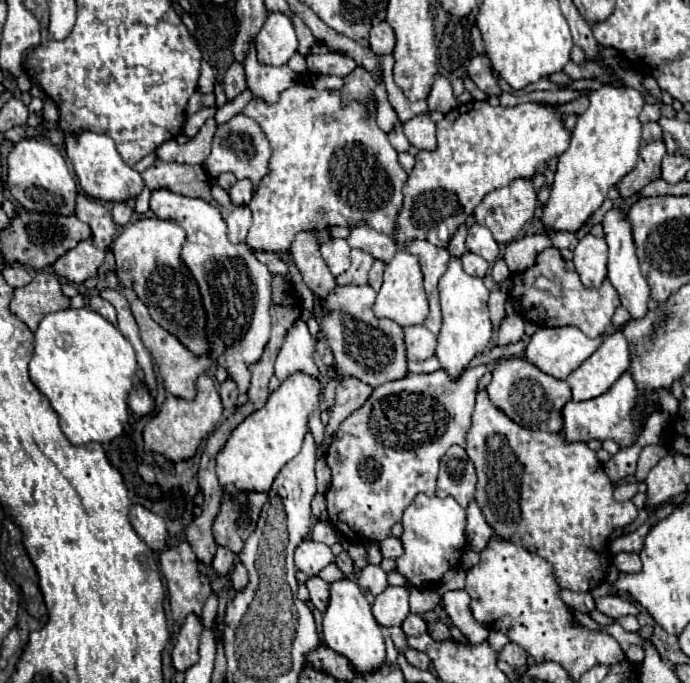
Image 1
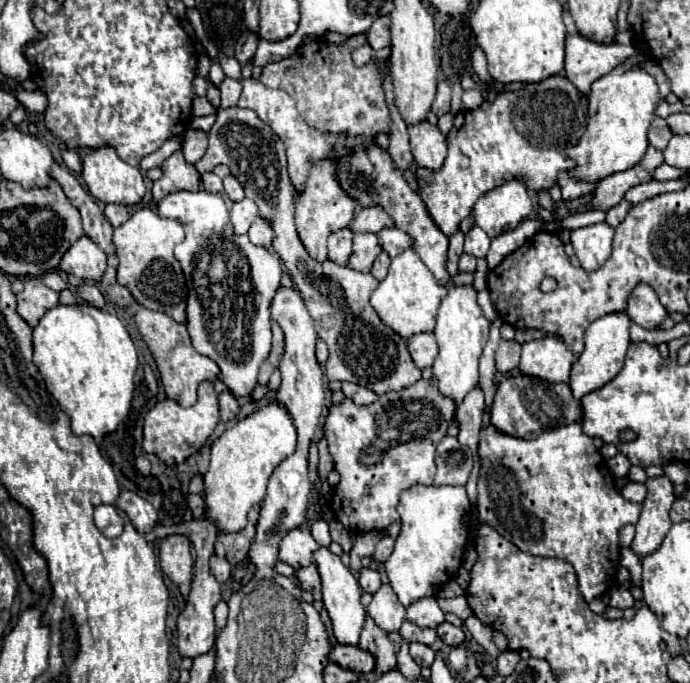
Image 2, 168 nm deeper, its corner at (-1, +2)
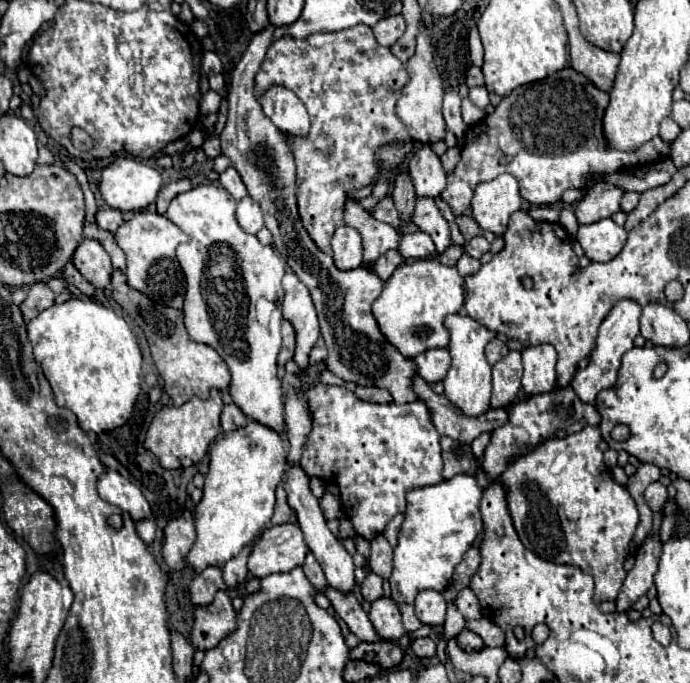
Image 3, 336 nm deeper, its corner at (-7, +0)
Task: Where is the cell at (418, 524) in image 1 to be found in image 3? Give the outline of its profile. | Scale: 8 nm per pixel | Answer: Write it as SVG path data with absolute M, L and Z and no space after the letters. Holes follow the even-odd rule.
M456 474L456 478L414 488L406 494L408 508L398 546L394 548L394 570L390 576L392 600L396 604L414 604L418 592L428 588L442 592L448 586L454 568L482 532L480 498L482 488L478 488L476 478L470 474Z

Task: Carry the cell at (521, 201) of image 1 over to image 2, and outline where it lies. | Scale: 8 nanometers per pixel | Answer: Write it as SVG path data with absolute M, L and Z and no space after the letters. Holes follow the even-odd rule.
M510 180L484 196L474 204L476 226L480 226L490 238L496 238L508 230L514 230L532 212L532 198L528 188L520 180Z

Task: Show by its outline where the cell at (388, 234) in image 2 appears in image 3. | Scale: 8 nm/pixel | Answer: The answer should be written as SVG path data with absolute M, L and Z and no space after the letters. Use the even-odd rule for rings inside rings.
M414 232L414 234L402 234L398 252L404 258L426 258L436 254L436 246L428 234Z

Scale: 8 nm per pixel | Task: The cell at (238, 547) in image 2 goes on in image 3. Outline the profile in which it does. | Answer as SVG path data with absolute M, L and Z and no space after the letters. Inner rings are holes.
M246 546L236 558L232 558L224 568L224 582L228 586L228 590L240 586L246 582L246 576L248 576L248 568L246 568L246 562L248 562L248 556L250 556L250 546Z

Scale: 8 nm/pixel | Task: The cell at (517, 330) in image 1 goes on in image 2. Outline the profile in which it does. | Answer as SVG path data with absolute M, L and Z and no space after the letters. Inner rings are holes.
M502 340L496 350L496 368L498 372L512 372L520 362L522 346L516 340Z

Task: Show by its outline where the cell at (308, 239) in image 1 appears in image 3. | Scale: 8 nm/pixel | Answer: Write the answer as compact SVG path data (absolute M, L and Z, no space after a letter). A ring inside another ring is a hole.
M358 24L334 34L310 34L308 38L282 36L270 46L260 68L266 68L266 72L278 72L276 82L288 86L302 100L310 114L308 136L286 134L286 142L296 162L296 200L300 220L316 246L322 252L332 254L330 238L336 226L344 224L344 204L348 194L356 188L368 186L374 178L376 150L386 142L410 138L408 130L394 112L400 92L408 82L406 66L390 52L390 48L384 48L376 42L370 26Z

